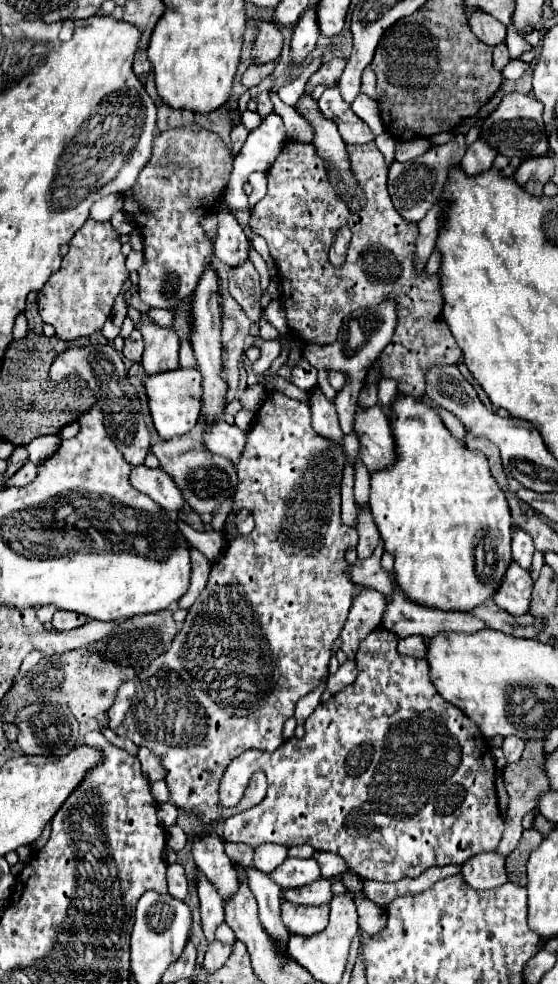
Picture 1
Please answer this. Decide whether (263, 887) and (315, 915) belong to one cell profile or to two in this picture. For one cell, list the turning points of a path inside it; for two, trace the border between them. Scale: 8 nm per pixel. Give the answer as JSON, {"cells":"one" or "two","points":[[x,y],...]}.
{"cells":"two","points":[[284,900],[281,901],[281,919],[284,923],[284,926],[286,926],[286,928],[289,930],[289,933],[291,934]]}

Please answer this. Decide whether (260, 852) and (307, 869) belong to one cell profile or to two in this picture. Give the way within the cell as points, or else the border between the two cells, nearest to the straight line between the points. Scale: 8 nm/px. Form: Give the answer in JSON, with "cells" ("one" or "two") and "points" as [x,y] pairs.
{"cells":"two","points":[[268,875],[272,870],[278,869],[278,866],[288,857]]}

